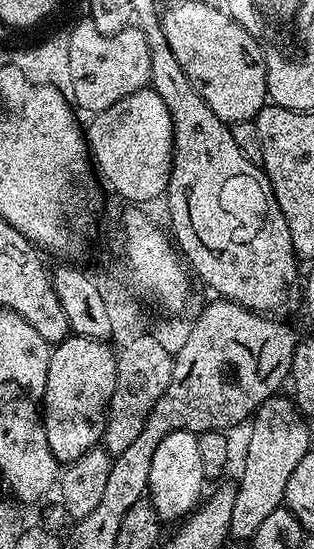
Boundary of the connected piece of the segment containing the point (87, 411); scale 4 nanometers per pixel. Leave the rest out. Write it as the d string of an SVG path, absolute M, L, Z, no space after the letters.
M71 334L52 347L41 415L49 450L53 450L60 465L73 463L103 439L107 407L117 382L117 352L111 346L102 340Z

